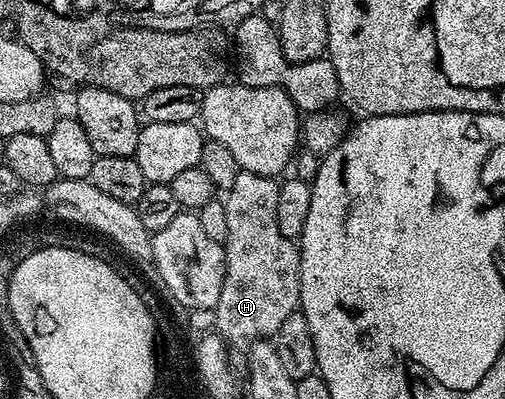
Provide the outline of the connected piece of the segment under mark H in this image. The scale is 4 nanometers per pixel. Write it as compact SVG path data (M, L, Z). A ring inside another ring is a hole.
M241 172L224 194L227 211L227 239L225 247L225 274L223 287L219 291L219 303L211 317L217 326L216 334L225 341L230 350L248 350L262 339L272 338L287 319L287 315L298 312L301 300L301 250L298 242L279 231L279 219L275 219L275 207L279 205L281 186L278 178Z

